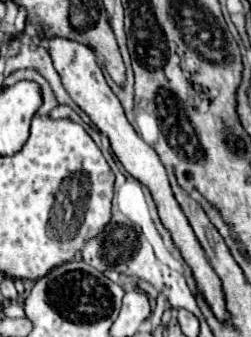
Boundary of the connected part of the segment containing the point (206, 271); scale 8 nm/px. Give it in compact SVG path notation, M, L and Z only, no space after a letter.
M56 37L56 39L48 39L46 41L46 47L52 55L52 61L54 61L54 67L58 71L58 75L62 77L62 85L66 89L66 93L76 101L76 105L90 117L90 121L100 129L100 133L104 133L108 139L110 139L110 147L114 151L114 155L118 157L118 161L124 165L124 169L134 177L138 179L142 185L146 185L156 201L156 207L158 207L158 215L160 215L160 221L162 225L170 231L172 235L172 241L174 245L178 247L182 259L186 261L186 265L192 269L192 275L194 275L194 281L196 281L196 289L198 293L204 297L204 301L208 303L210 311L214 313L214 317L218 321L228 321L230 315L228 315L228 309L226 309L226 299L224 299L224 291L222 291L222 281L220 277L216 275L216 271L212 269L212 265L208 263L208 257L200 245L200 241L196 239L186 215L182 213L172 189L170 189L170 181L168 181L168 175L166 175L166 169L158 157L158 153L134 131L134 127L130 125L130 121L126 119L124 115L124 109L118 101L118 97L112 93L112 89L108 87L98 63L96 63L96 57L94 53L86 47L86 45L80 45L76 41L70 41L70 39L62 39L62 37Z

